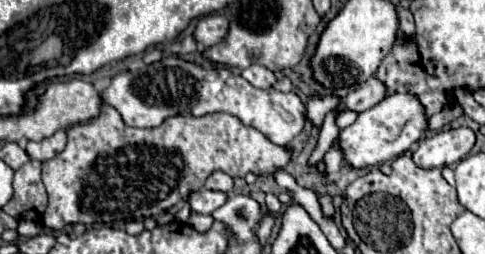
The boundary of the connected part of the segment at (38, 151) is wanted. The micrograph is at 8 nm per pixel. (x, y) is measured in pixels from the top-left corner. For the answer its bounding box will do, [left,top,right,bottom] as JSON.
[26,130,66,162]

